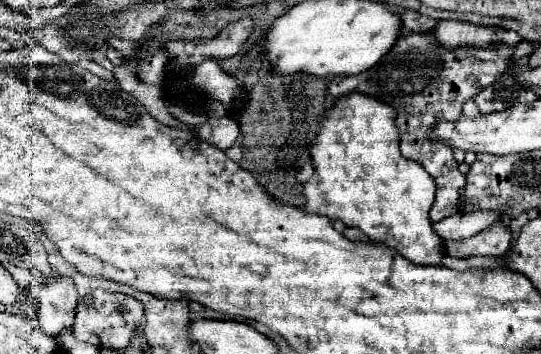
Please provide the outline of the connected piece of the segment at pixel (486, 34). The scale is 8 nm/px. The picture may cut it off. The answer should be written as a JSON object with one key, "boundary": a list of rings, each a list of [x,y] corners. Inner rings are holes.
{"boundary":[[[439,21],[439,25],[435,27],[435,31],[431,31],[437,41],[445,47],[459,47],[459,45],[473,45],[473,47],[485,47],[485,45],[493,45],[503,43],[503,45],[511,45],[515,47],[517,43],[521,43],[521,35],[517,35],[515,31],[507,31],[507,29],[497,29],[497,27],[479,27],[473,23],[461,23],[461,21]]]}

